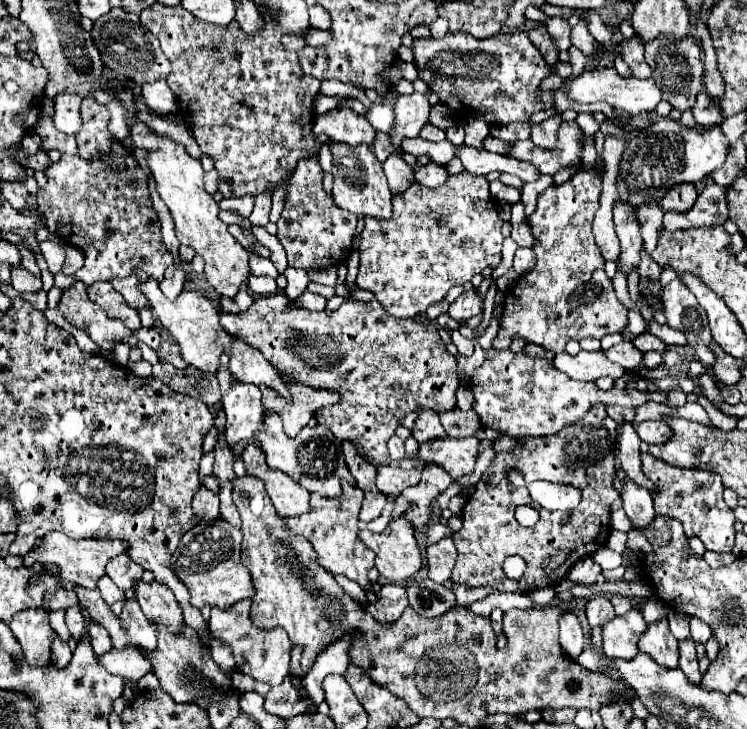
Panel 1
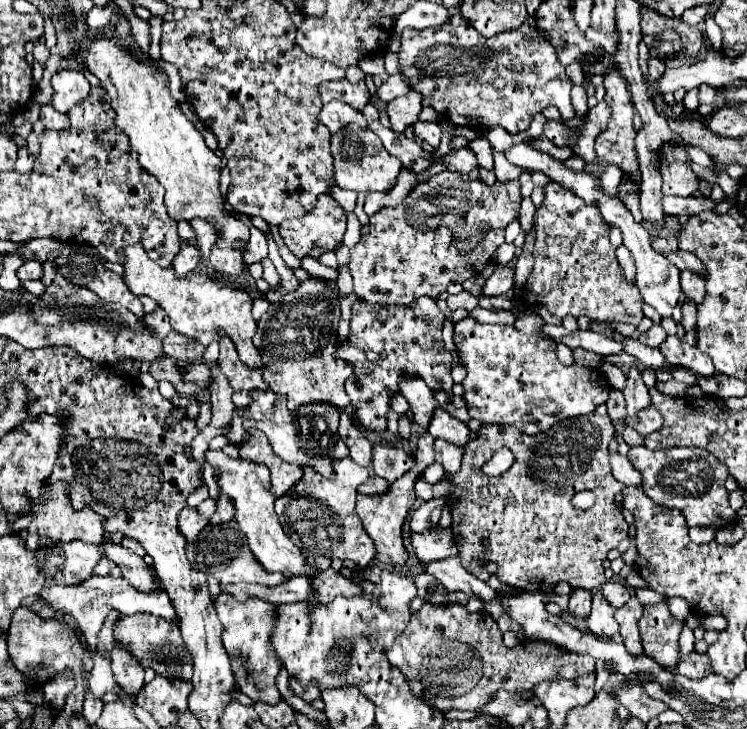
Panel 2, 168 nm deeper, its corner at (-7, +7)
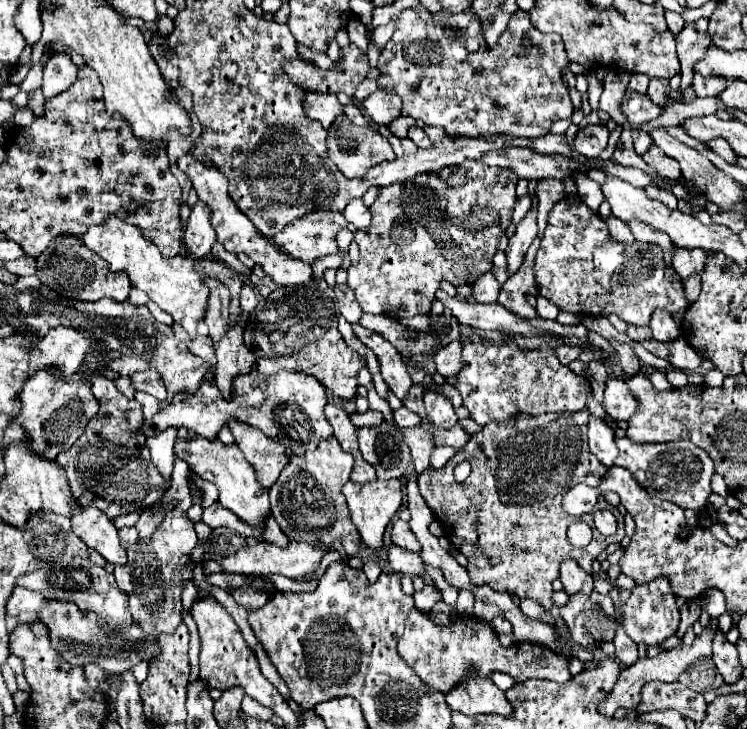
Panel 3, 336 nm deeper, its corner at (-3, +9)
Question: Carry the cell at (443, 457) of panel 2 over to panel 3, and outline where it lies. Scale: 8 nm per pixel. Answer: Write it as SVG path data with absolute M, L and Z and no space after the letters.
M456 424L454 428L450 430L440 430L440 428L430 428L432 432L432 438L434 438L434 444L436 446L450 446L450 448L464 448L464 444L468 442L468 434L460 428L460 424Z

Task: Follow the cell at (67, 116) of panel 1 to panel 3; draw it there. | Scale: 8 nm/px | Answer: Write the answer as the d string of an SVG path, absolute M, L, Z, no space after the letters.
M54 54L44 64L44 98L50 100L52 96L58 96L58 92L66 92L66 88L70 88L76 82L76 76L78 68L72 64L68 54Z

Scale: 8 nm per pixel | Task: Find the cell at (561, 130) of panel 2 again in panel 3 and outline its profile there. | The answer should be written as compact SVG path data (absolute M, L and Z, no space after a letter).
M588 124L588 126L578 130L578 134L574 138L574 148L582 156L598 158L604 152L604 148L606 148L608 138L610 138L610 132L608 132L606 126Z

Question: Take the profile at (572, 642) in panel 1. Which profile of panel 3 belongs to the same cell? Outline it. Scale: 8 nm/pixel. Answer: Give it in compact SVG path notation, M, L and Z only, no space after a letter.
M568 560L560 566L560 580L566 594L588 594L592 592L592 576L586 574L576 562Z

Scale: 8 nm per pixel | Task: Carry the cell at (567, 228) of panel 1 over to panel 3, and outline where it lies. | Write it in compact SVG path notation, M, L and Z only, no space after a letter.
M566 194L550 210L548 226L534 260L534 276L536 276L536 286L540 296L548 298L560 310L582 314L582 316L616 314L620 320L628 324L648 326L650 316L656 308L666 308L668 312L676 312L688 306L682 280L672 268L664 264L662 250L650 244L640 244L640 242L634 242L634 244L614 242L600 214L590 210L576 194Z

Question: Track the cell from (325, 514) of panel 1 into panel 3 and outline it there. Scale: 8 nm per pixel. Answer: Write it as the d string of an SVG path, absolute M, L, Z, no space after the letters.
M338 440L320 442L316 452L306 452L304 456L296 456L294 452L288 454L290 464L272 486L270 504L274 520L290 540L304 540L308 544L334 544L340 540L346 556L354 558L362 540L350 520L350 512L342 494L342 486L348 482L352 472L352 456L340 448Z

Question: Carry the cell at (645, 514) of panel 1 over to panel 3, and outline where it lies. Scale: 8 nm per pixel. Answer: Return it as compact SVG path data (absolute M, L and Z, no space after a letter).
M594 416L590 418L588 442L590 442L592 454L596 454L596 458L606 468L614 468L618 448L616 448L616 442L614 442L614 430L606 422L602 422L602 420L594 418Z

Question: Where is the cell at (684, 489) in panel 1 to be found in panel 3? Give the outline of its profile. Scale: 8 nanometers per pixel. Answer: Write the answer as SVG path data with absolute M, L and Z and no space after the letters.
M620 438L616 440L616 444L620 450L616 466L628 468L638 480L638 484L646 488L646 492L652 498L674 502L684 510L690 508L694 512L706 512L708 498L712 494L710 480L716 474L714 462L706 450L698 448L690 440L664 442L664 444L636 444L628 438Z

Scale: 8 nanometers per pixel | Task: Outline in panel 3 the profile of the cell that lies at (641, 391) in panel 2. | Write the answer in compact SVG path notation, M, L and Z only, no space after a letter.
M612 342L612 346L616 348L618 352L618 358L620 358L620 368L624 372L624 376L636 376L638 370L640 370L640 360L636 358L634 350L628 346L628 344L618 344L618 342Z

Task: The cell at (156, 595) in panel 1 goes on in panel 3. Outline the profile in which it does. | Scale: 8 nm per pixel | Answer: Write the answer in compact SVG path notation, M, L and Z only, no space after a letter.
M84 508L72 516L72 530L74 534L92 550L102 554L110 564L126 566L126 550L118 540L118 530L114 522L108 520L98 508Z

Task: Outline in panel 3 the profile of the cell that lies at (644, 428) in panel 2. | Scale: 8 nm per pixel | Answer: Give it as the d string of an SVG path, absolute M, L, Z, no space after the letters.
M610 378L606 382L604 392L604 410L606 414L616 422L628 422L632 418L632 412L636 412L638 400L628 392L628 384L624 384L622 378Z

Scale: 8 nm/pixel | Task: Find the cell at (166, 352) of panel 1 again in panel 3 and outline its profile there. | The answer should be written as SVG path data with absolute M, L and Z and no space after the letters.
M174 326L174 334L188 346L188 350L196 356L200 356L204 360L204 364L208 364L208 376L206 380L212 380L214 382L214 366L216 366L216 354L214 354L214 344L210 338L202 338L202 336L196 336L196 338L190 338L188 332L184 332L182 326Z

